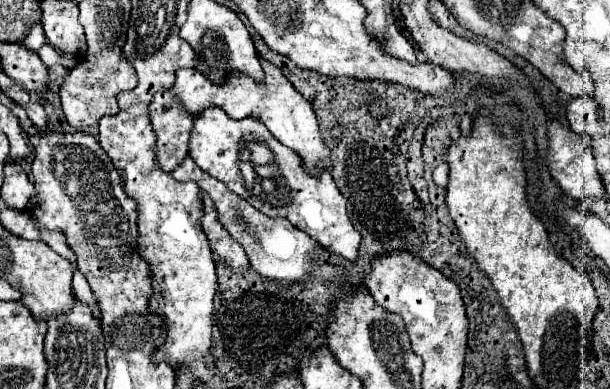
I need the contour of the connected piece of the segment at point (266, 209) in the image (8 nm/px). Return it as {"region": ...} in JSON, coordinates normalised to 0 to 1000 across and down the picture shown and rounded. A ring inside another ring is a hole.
{"region":[[[357,272],[331,283],[318,314],[311,401],[334,442],[367,468],[384,499],[407,514],[430,550],[475,566],[541,648],[584,674],[590,602],[567,550],[567,519],[544,452],[525,447],[525,458],[511,458],[511,447],[498,437],[492,401],[452,365],[439,329],[420,314],[420,303],[380,308]]]}

